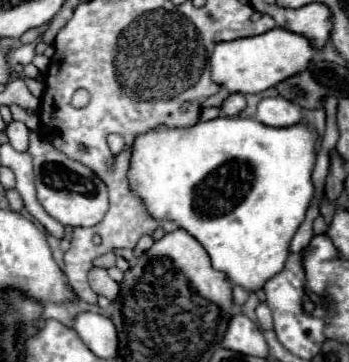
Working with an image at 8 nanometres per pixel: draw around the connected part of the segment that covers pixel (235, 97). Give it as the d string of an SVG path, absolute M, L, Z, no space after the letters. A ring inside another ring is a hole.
M230 93L220 107L222 115L238 115L246 107L246 99L240 93Z

